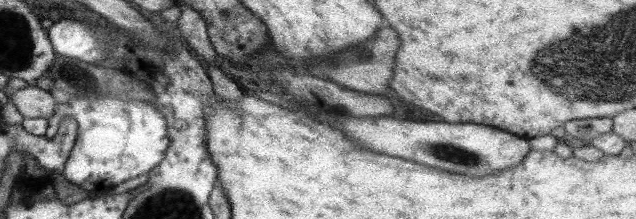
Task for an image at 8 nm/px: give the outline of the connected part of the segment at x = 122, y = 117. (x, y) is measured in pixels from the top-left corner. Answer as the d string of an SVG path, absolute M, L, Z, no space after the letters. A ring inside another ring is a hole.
M110 94L84 99L72 97L68 103L56 103L52 117L47 120L44 138L56 135L64 117L76 121L77 136L62 174L68 182L84 190L108 190L120 182L142 176L160 163L168 148L164 117L144 101L114 99Z

